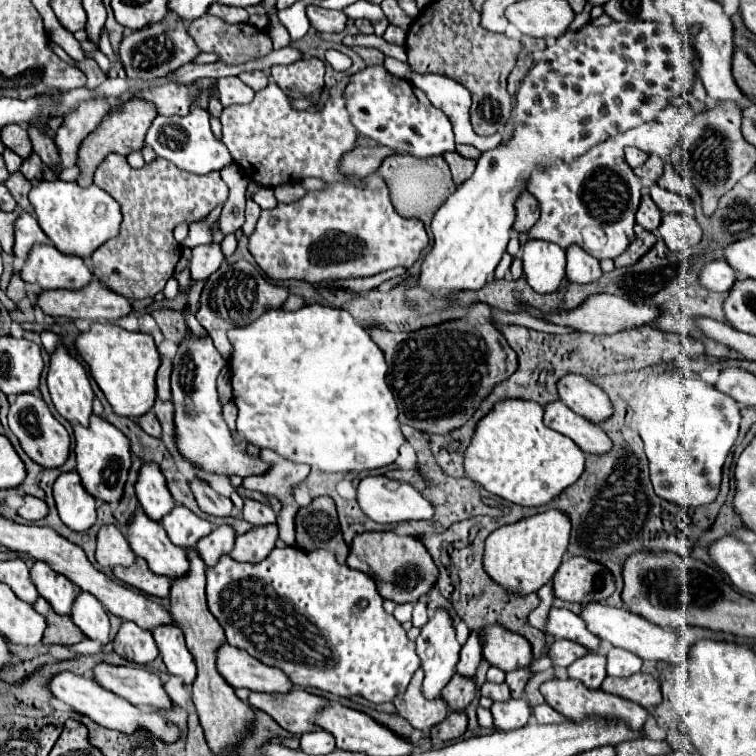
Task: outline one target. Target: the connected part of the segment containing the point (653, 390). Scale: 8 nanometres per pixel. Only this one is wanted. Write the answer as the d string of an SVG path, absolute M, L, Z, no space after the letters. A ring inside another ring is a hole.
M679 371L651 375L643 389L643 409L635 425L645 443L655 493L685 509L713 503L721 485L721 467L739 433L739 421L735 401L715 387L683 377Z

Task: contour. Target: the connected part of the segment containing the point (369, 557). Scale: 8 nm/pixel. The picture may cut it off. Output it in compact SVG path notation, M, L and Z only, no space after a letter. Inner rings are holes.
M379 531L379 533L361 533L353 539L351 551L347 557L347 565L351 569L363 571L371 575L377 583L379 595L383 599L391 599L393 603L415 603L423 595L431 591L439 577L439 569L433 563L431 555L427 553L425 545L417 537L397 535L393 531Z

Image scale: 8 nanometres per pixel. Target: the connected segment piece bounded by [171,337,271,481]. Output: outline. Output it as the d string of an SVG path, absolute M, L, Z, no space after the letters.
M209 337L205 339L183 339L177 355L173 357L173 373L171 373L171 401L173 401L173 423L175 423L175 445L177 451L199 471L199 479L207 481L207 475L221 477L249 477L263 475L269 471L269 463L261 457L253 457L247 451L235 447L235 439L231 429L227 427L221 403L217 395L217 375L227 365L227 361L219 355Z

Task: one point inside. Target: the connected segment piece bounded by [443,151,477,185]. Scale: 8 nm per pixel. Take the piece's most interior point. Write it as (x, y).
(462, 169)

